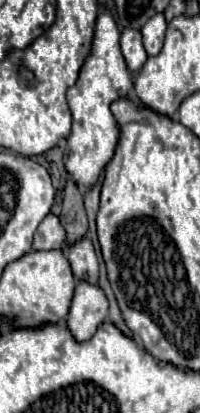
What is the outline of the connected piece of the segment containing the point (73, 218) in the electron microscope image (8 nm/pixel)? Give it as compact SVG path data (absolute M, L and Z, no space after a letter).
M69 180L65 186L65 196L63 196L63 208L61 208L61 222L67 230L67 246L75 244L87 234L87 214L83 208L83 192L79 186Z

